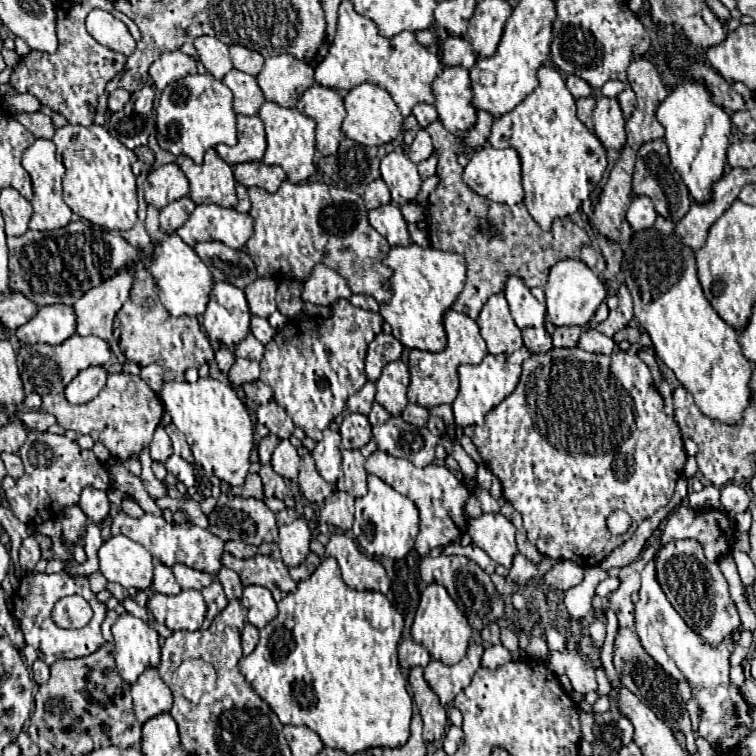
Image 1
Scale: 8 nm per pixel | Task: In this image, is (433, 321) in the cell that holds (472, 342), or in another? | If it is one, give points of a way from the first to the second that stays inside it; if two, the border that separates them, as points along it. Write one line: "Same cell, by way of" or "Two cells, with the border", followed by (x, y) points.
Two cells, with the border (410, 351), (417, 349), (437, 353), (445, 349), (445, 346), (447, 345), (447, 337), (444, 329), (443, 320), (445, 312), (451, 309)

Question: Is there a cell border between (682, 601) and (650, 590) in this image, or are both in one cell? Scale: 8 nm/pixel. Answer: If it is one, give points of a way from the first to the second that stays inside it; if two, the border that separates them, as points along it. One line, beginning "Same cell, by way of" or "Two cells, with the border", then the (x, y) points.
Two cells, with the border (655, 563), (657, 580), (663, 592), (667, 595), (667, 600), (671, 602), (679, 616), (687, 623), (687, 626), (691, 628)

